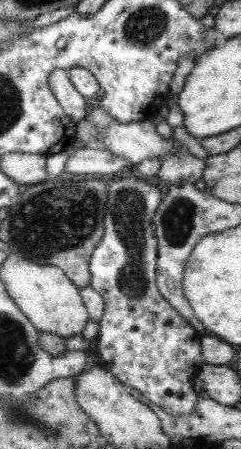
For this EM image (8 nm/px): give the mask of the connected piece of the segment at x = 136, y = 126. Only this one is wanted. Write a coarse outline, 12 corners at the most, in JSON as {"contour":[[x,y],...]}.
{"contour":[[97,100],[86,121],[131,164],[173,154],[153,121],[116,121]]}

